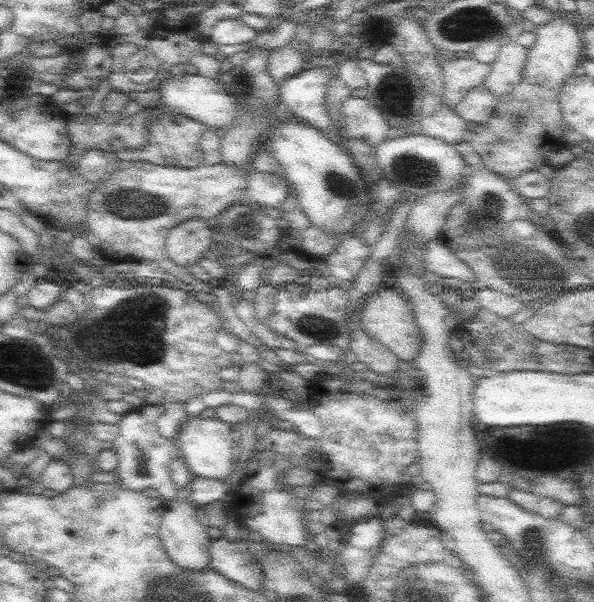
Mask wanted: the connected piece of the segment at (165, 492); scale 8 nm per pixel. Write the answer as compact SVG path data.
M143 404L139 409L133 409L119 420L119 434L111 443L111 449L119 457L118 465L114 470L119 487L127 487L131 491L144 491L147 487L157 489L163 500L169 501L178 497L177 490L171 476L171 465L182 457L175 440L161 437L157 429L156 420L162 409L157 405Z

